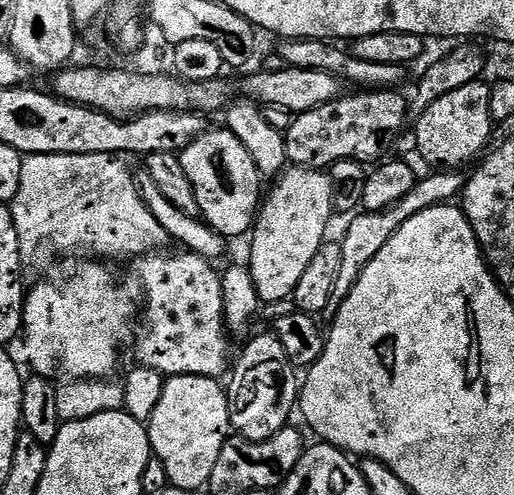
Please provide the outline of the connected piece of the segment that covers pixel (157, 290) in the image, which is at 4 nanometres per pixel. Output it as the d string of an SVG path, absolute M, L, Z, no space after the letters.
M148 253L138 260L139 263L135 267L135 275L139 278L139 283L143 286L143 295L147 298L147 328L138 336L137 342L134 344L135 355L139 358L138 362L142 366L149 369L157 370L164 377L173 375L200 375L201 377L209 377L210 379L219 379L226 376L229 371L229 359L227 363L227 335L229 336L228 328L223 322L223 294L221 293L222 274L217 270L216 264L209 259L203 259L199 255L190 253L179 253L183 255L163 255L167 253Z

